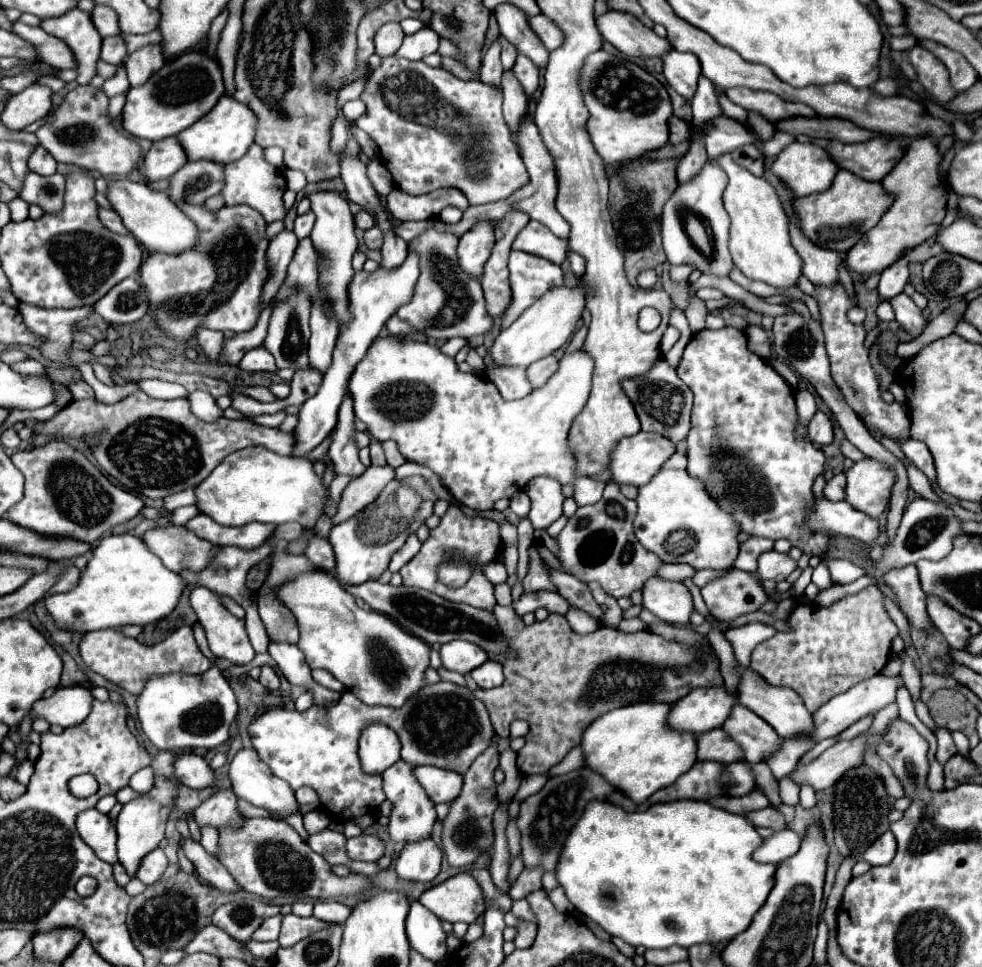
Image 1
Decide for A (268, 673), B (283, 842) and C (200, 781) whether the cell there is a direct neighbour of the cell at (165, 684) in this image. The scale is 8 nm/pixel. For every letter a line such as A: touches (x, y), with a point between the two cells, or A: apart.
A: apart
B: apart
C: touches (182, 750)

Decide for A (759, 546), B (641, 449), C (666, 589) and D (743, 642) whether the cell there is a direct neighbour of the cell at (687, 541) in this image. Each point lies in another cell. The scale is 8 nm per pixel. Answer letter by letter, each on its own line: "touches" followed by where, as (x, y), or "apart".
A: touches (737, 555)
B: touches (650, 478)
C: apart
D: apart

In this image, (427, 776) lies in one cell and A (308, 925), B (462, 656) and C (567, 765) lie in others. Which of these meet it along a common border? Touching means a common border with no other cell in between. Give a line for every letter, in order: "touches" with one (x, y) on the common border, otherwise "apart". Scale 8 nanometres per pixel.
A: apart
B: apart
C: apart

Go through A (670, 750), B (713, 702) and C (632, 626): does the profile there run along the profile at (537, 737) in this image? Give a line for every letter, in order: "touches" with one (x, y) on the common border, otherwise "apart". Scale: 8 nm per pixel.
A: touches (619, 707)
B: touches (694, 688)
C: touches (630, 633)

